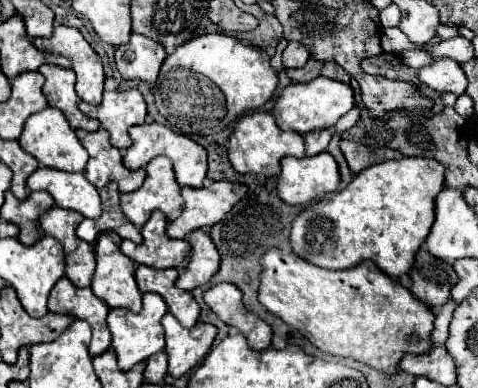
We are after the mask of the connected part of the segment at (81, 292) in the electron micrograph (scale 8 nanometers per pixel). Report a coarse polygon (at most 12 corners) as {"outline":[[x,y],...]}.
{"outline":[[61,278],[49,294],[49,312],[89,322],[89,354],[111,348],[109,306]]}

